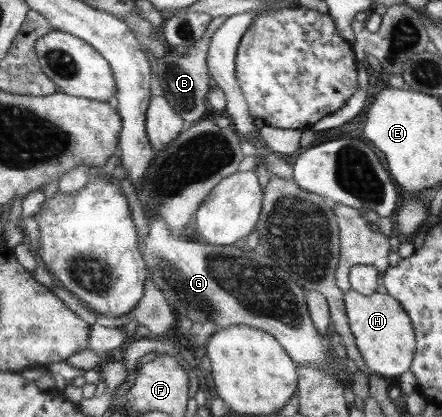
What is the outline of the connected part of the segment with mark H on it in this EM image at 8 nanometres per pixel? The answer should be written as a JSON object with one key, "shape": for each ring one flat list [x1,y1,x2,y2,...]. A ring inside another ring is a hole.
{"shape":[[350,288,343,293,343,302,356,347,368,369,381,376,396,377,410,370,416,351,413,324,401,303,387,293,365,296]]}

